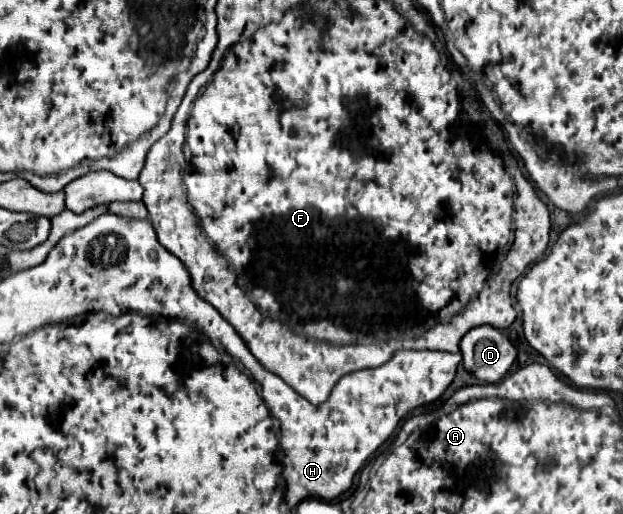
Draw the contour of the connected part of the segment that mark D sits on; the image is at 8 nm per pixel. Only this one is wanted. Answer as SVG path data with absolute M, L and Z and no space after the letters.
M473 328L459 344L463 368L481 382L499 382L517 358L511 340L497 328Z

